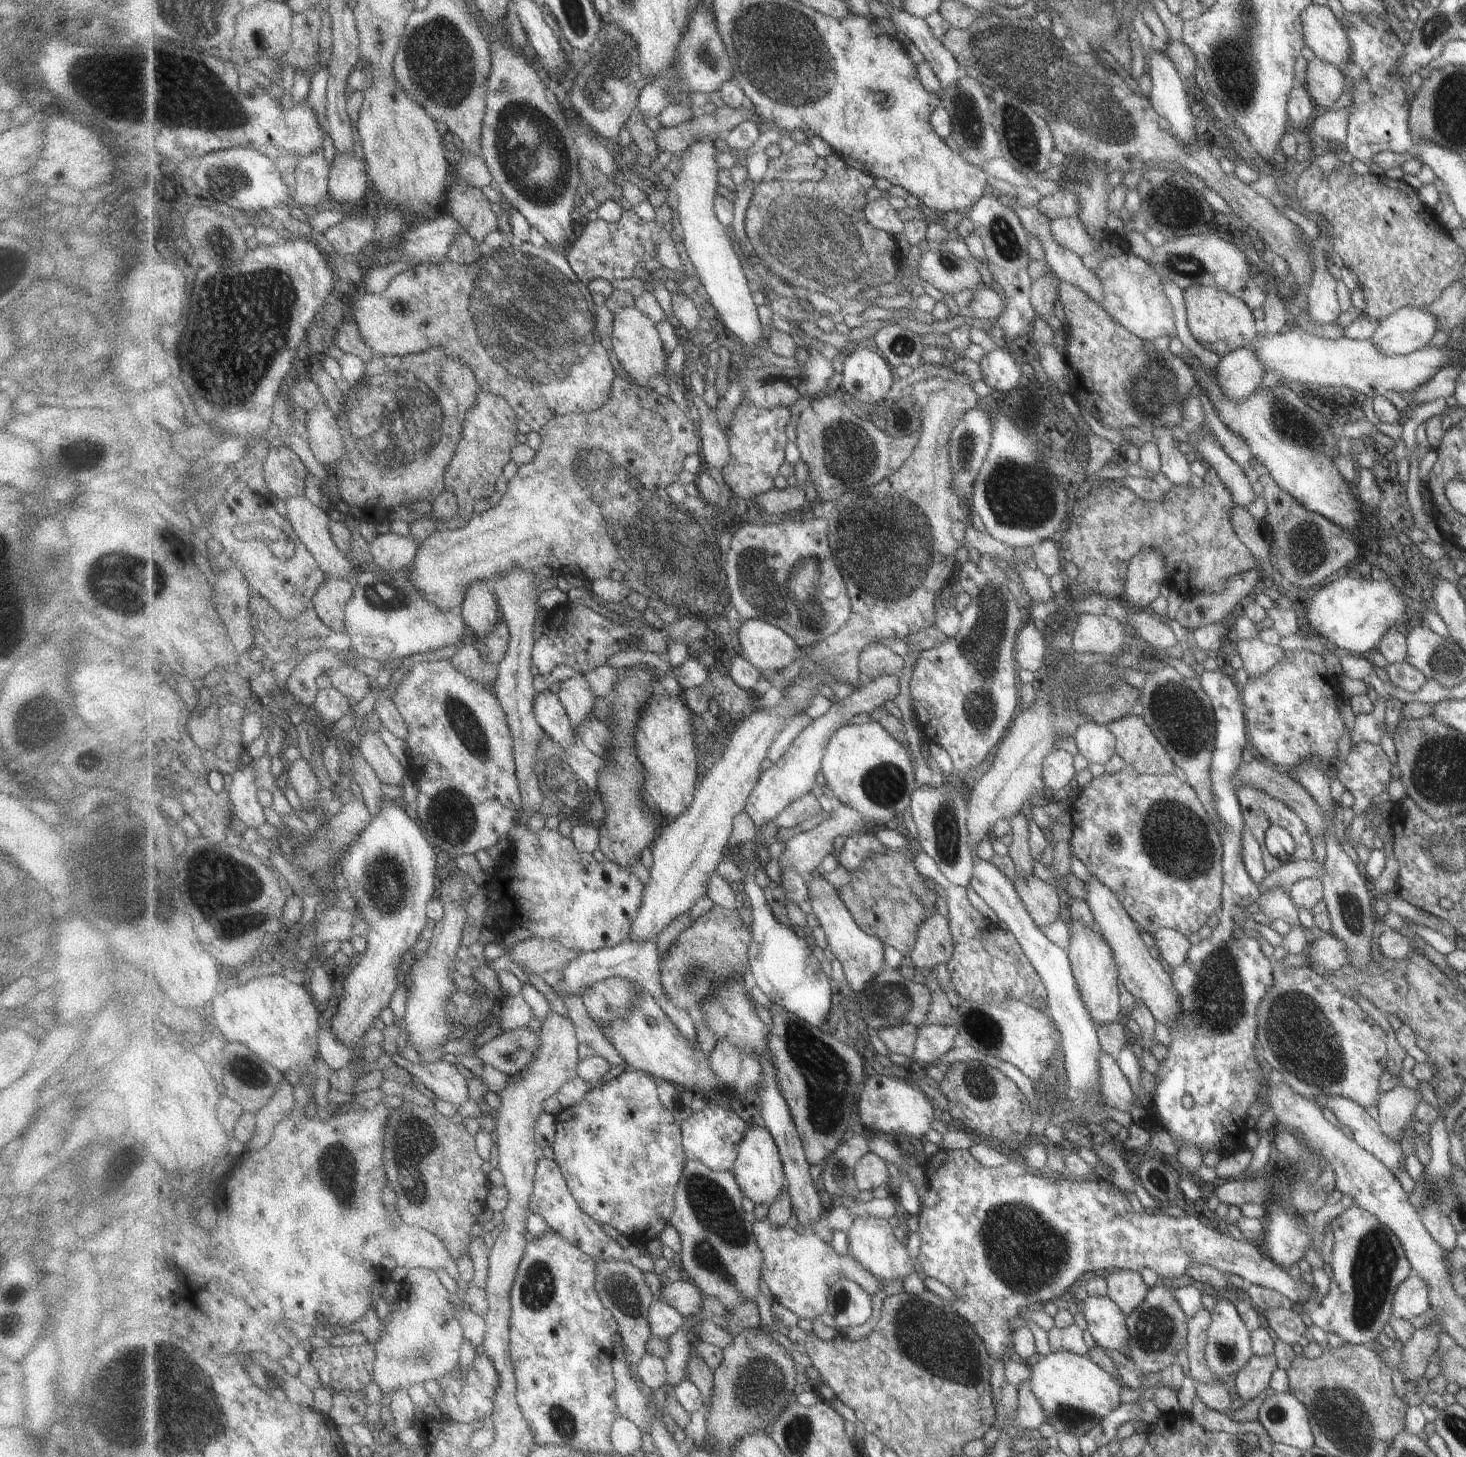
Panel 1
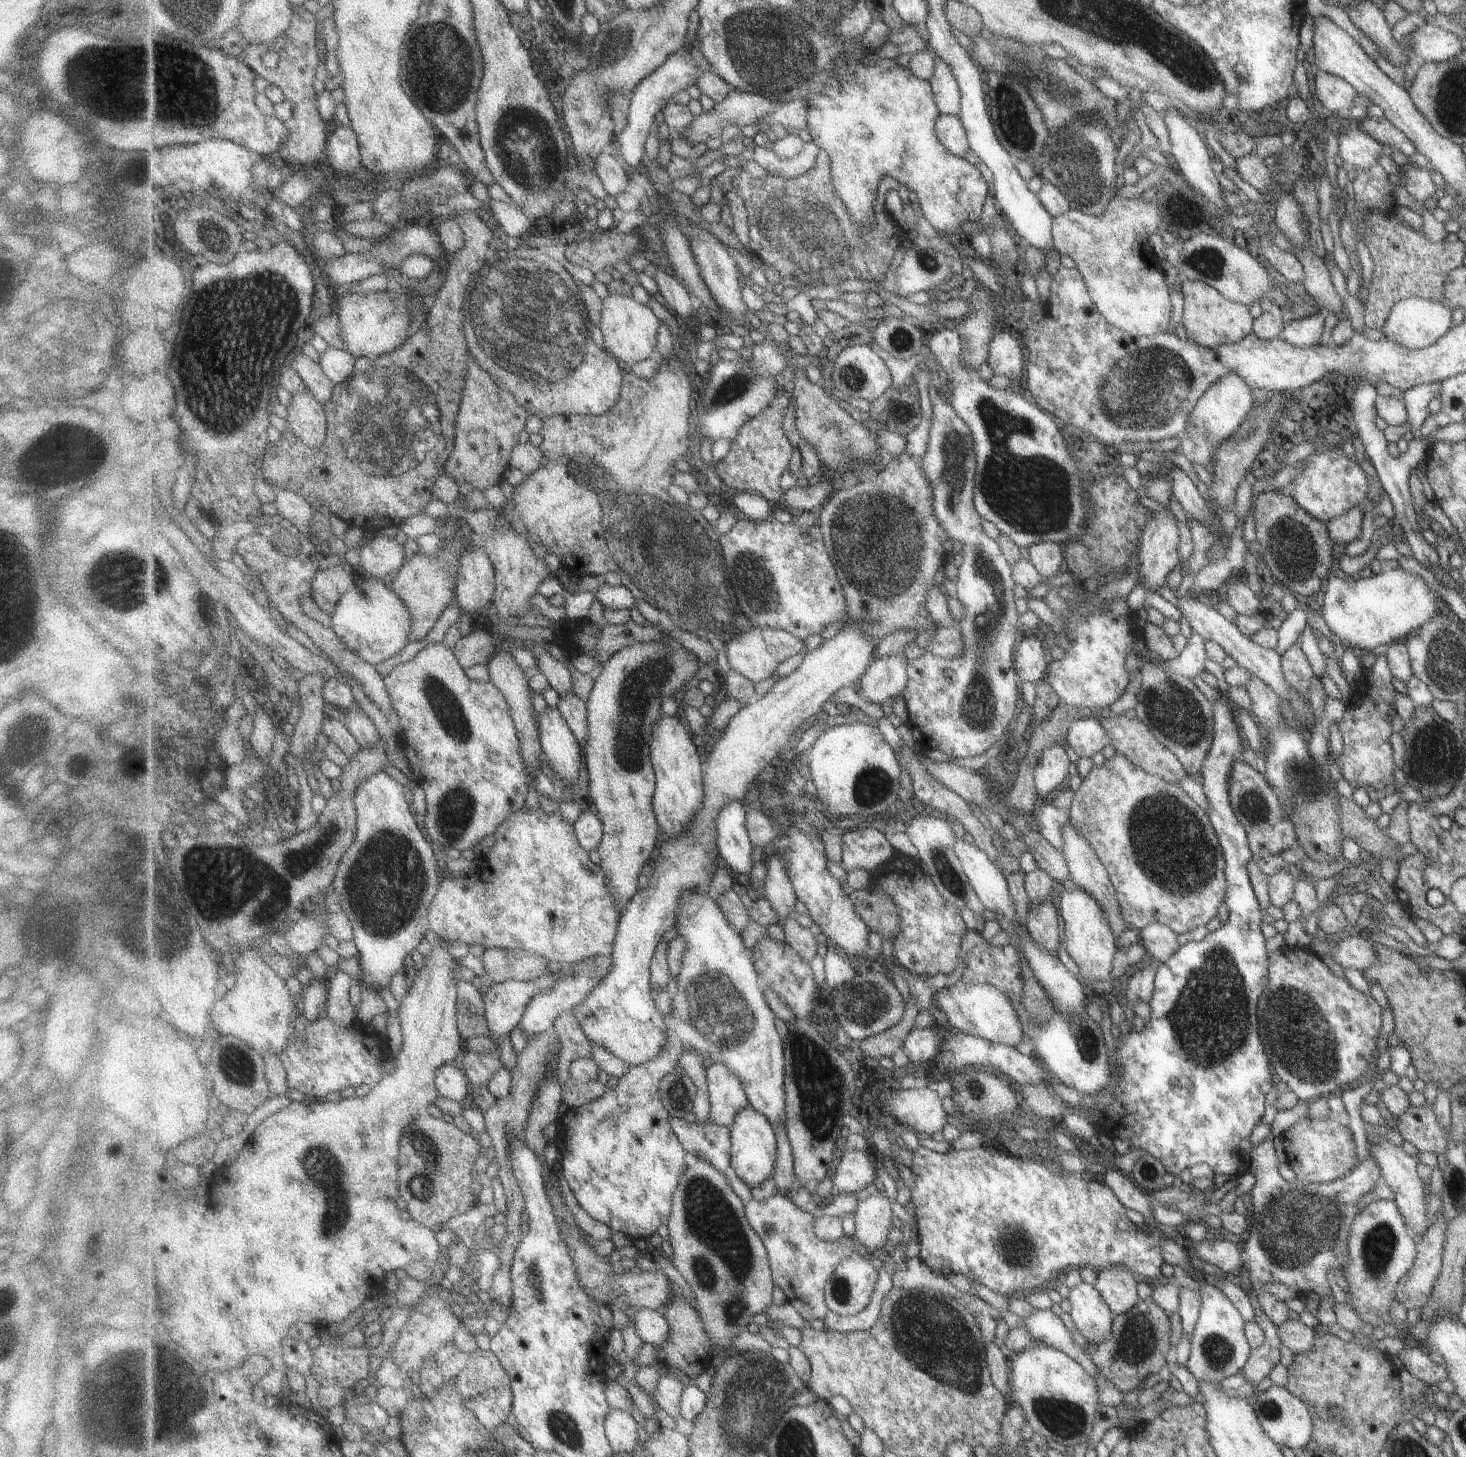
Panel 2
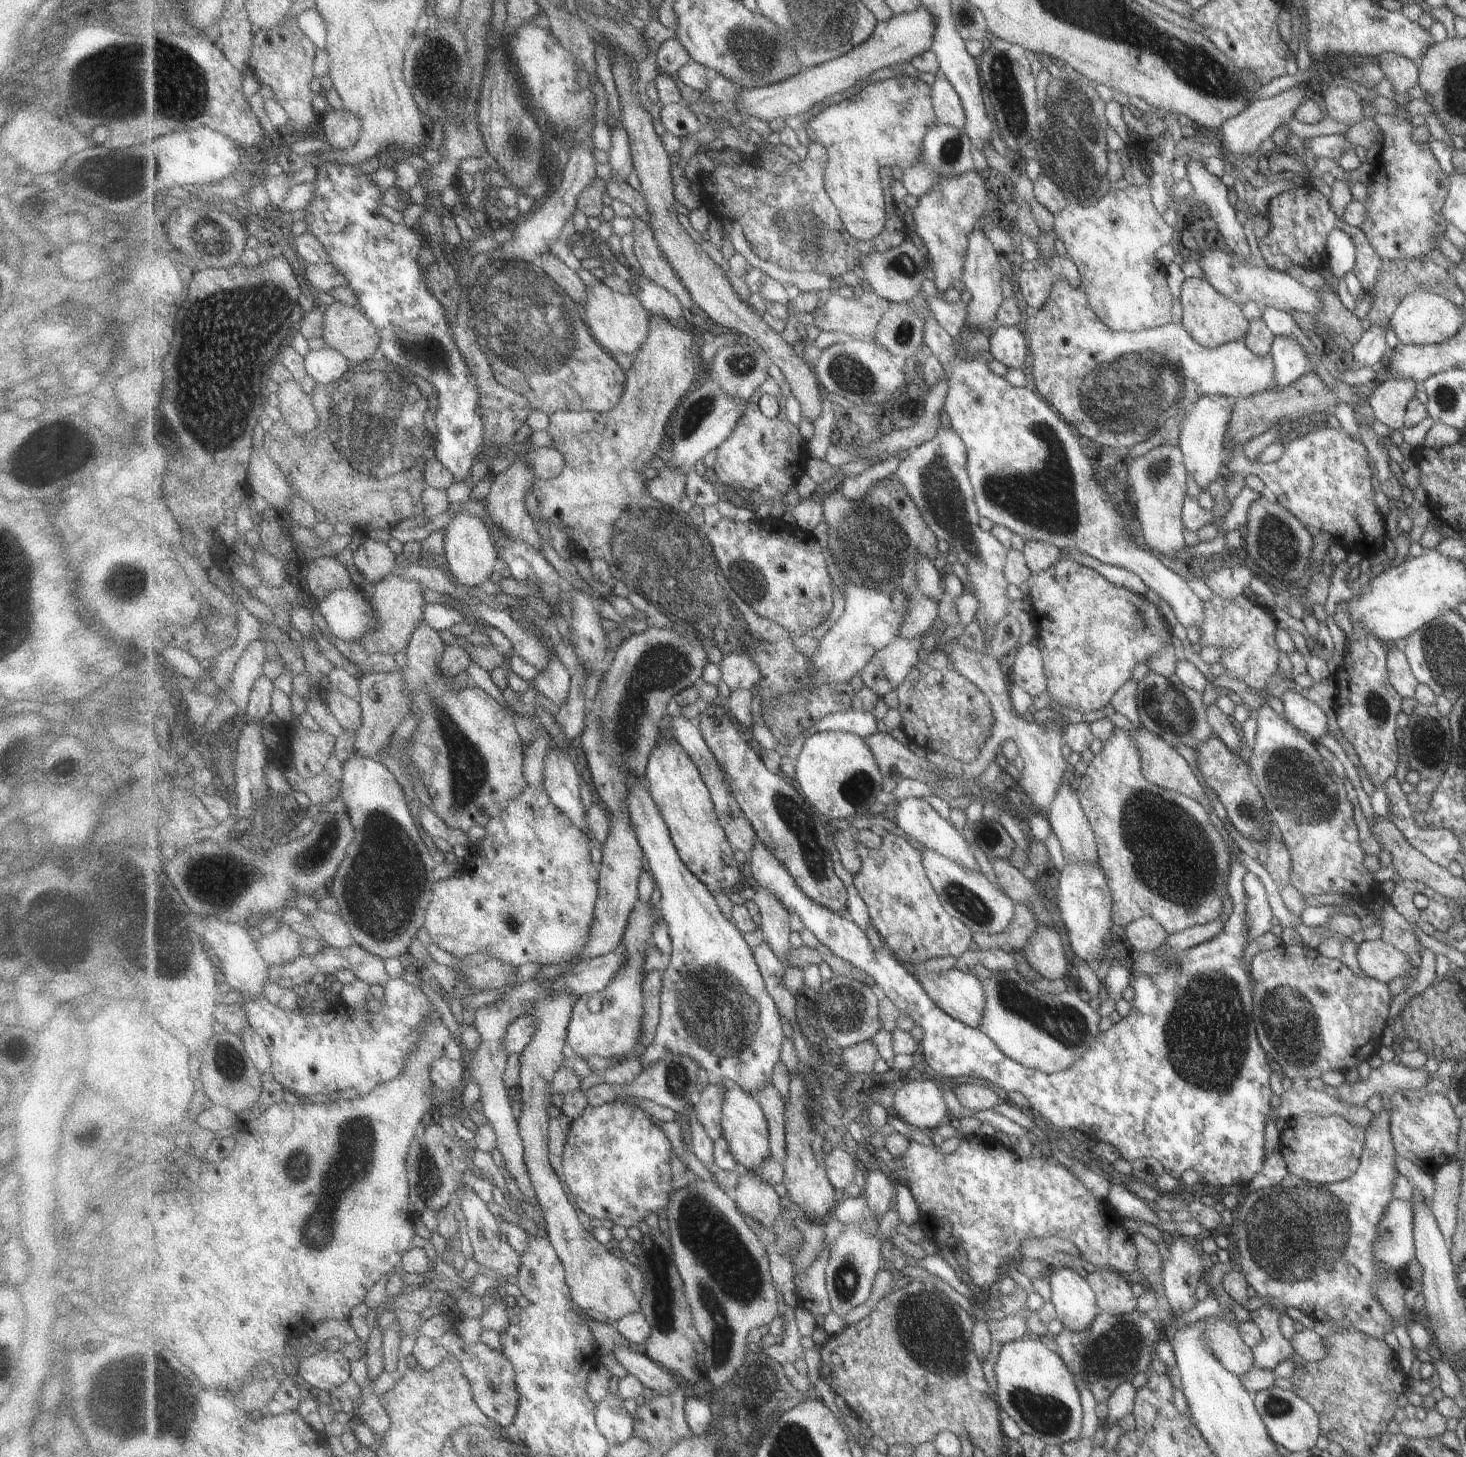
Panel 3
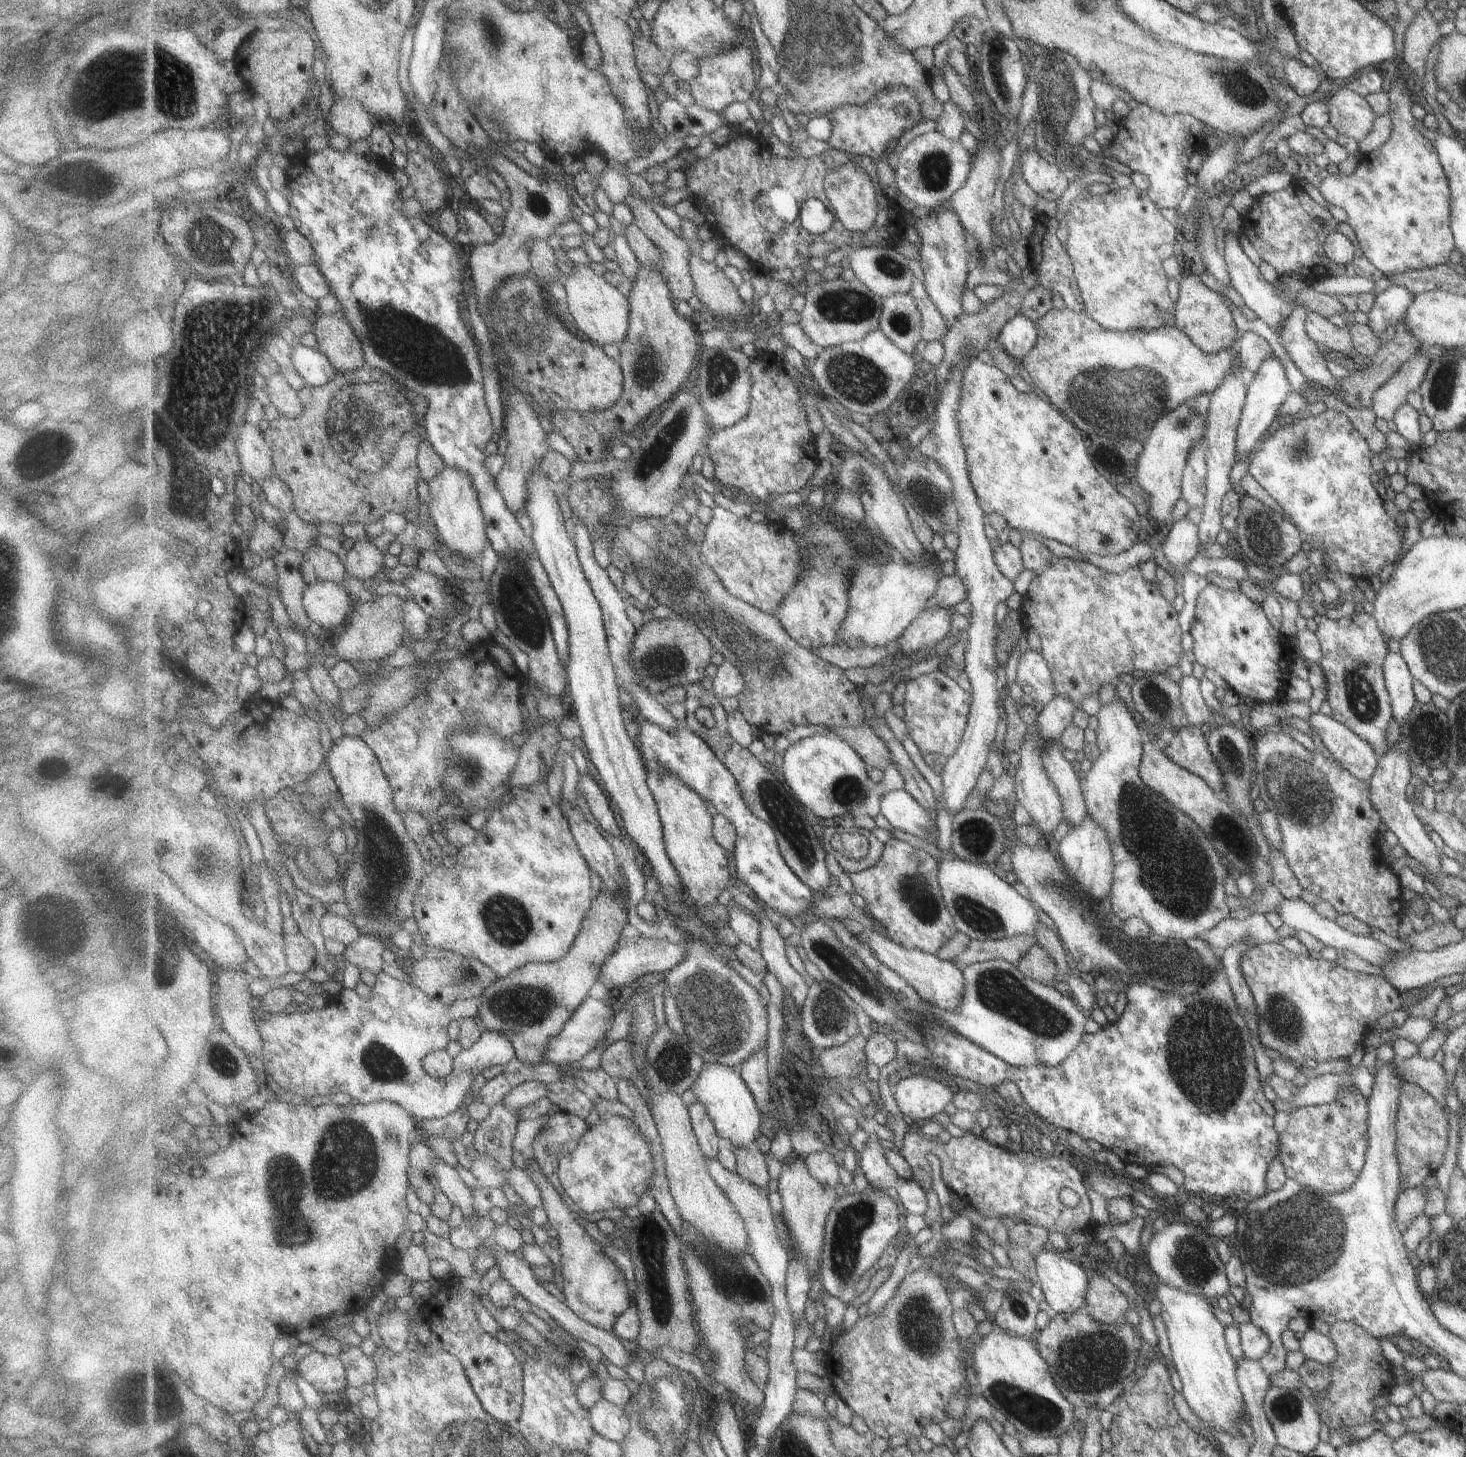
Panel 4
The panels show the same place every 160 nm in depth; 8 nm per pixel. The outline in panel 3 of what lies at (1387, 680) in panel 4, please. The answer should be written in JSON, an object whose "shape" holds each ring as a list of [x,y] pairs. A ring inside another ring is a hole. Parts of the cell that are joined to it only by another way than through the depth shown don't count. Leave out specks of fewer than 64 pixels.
{"shape":[[[1392,645],[1386,648],[1386,671],[1393,690],[1401,698],[1412,697],[1417,682],[1411,674],[1405,655]]]}

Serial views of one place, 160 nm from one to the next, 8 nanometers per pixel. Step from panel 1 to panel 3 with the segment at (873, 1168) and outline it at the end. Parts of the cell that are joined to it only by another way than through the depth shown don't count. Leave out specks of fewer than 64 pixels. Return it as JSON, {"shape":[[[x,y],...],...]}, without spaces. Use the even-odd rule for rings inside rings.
{"shape":[[[836,1147],[825,1158],[831,1184],[837,1190],[840,1188],[845,1191],[845,1188],[855,1180],[855,1174],[858,1173],[858,1160],[855,1155],[845,1147]]]}

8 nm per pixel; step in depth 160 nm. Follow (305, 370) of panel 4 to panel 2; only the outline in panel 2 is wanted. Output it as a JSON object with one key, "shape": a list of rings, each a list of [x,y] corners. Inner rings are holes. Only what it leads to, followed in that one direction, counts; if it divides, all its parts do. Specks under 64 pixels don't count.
{"shape":[[[329,346],[319,356],[319,364],[324,373],[339,387],[343,381],[351,378],[358,370],[360,360],[349,349],[337,349]]]}

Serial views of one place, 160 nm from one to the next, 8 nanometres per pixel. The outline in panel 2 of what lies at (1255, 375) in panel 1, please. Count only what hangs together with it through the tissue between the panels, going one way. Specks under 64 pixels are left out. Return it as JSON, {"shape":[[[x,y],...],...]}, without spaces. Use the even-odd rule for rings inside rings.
{"shape":[[[1227,373],[1217,379],[1209,388],[1202,392],[1196,400],[1196,405],[1188,414],[1188,421],[1184,430],[1176,435],[1178,438],[1179,454],[1185,456],[1193,465],[1205,465],[1209,458],[1214,456],[1216,448],[1229,437],[1234,430],[1244,421],[1246,414],[1254,405],[1252,390],[1236,376]]]}

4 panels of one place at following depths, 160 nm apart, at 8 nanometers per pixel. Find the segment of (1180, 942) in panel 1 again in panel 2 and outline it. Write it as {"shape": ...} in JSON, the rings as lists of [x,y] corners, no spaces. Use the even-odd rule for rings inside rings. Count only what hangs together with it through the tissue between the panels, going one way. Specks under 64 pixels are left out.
{"shape":[[[1149,923],[1136,930],[1147,956],[1162,963],[1178,948],[1178,934],[1159,923]]]}

